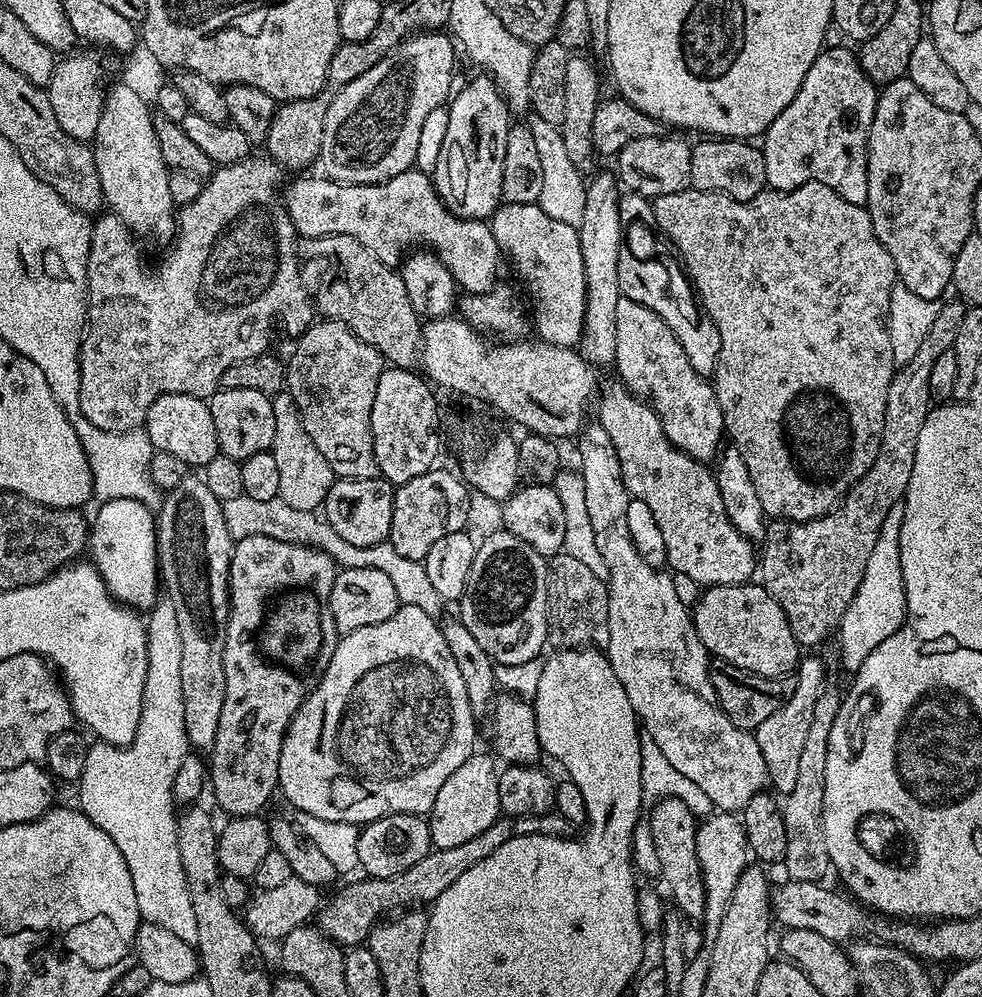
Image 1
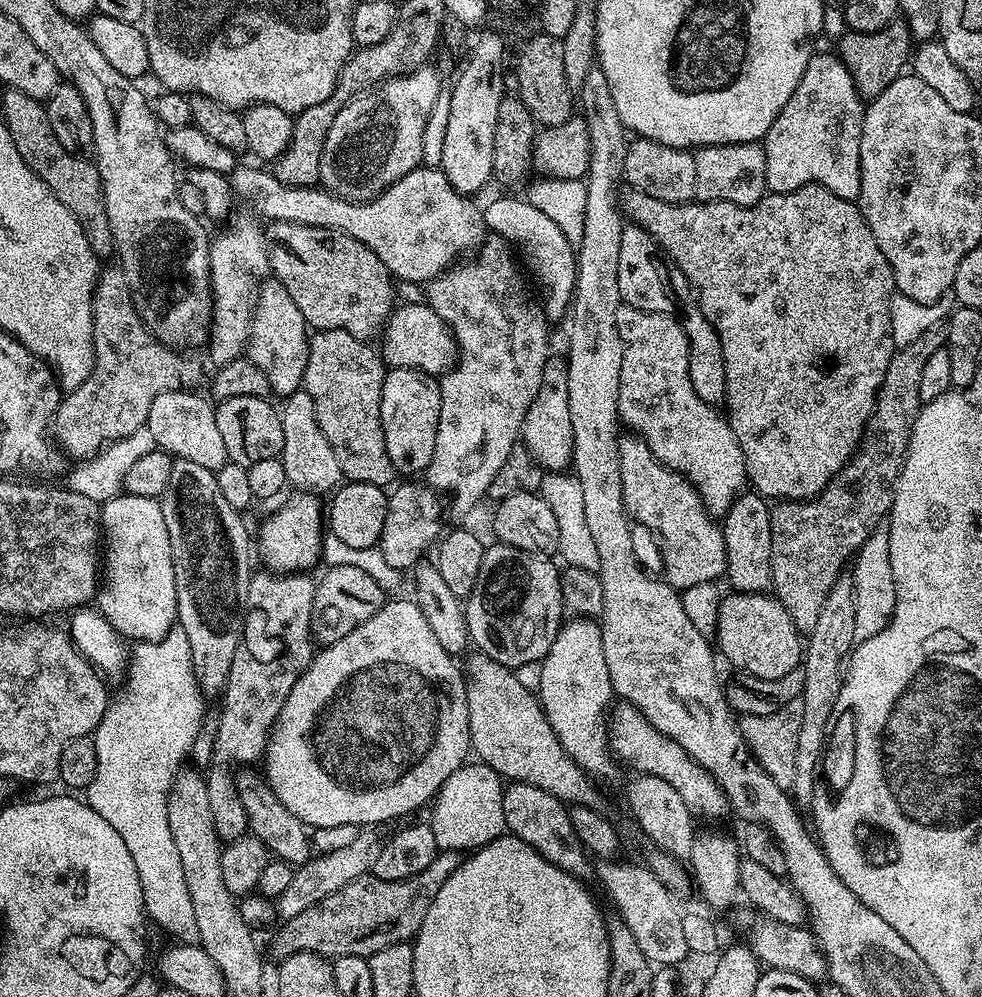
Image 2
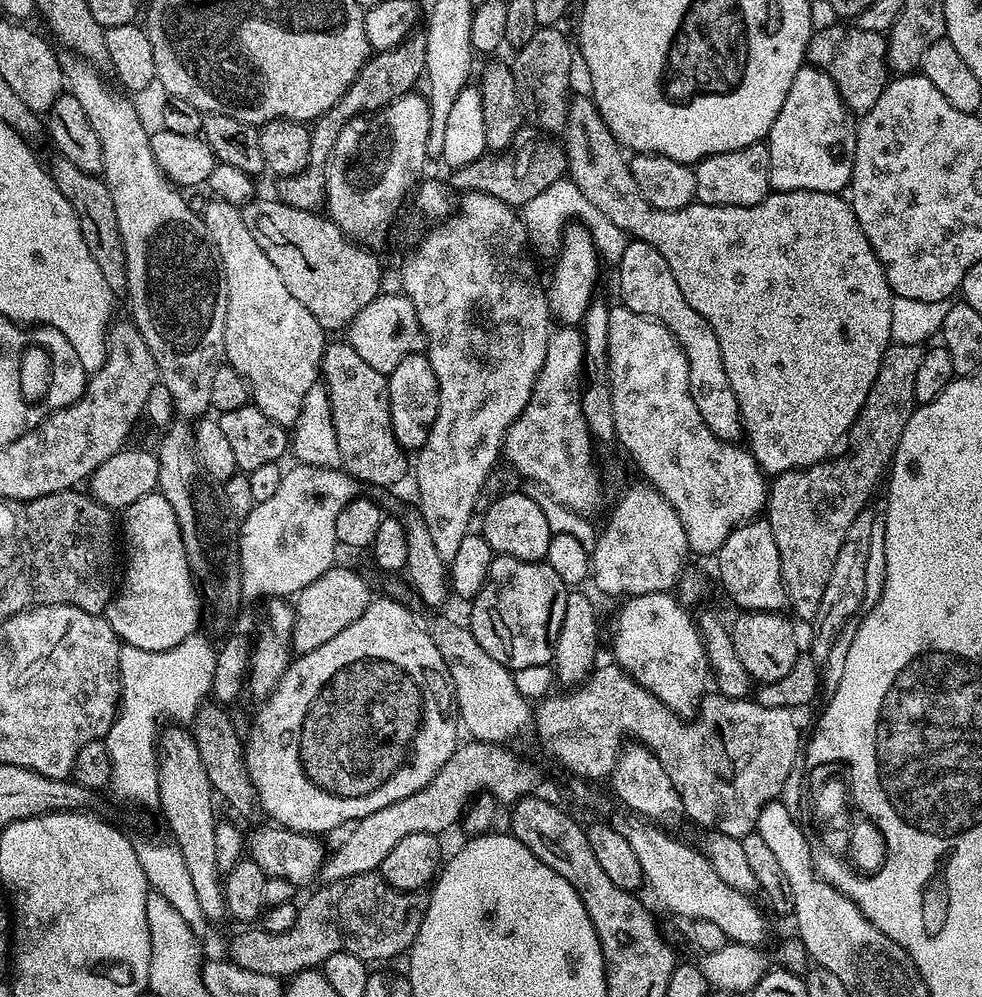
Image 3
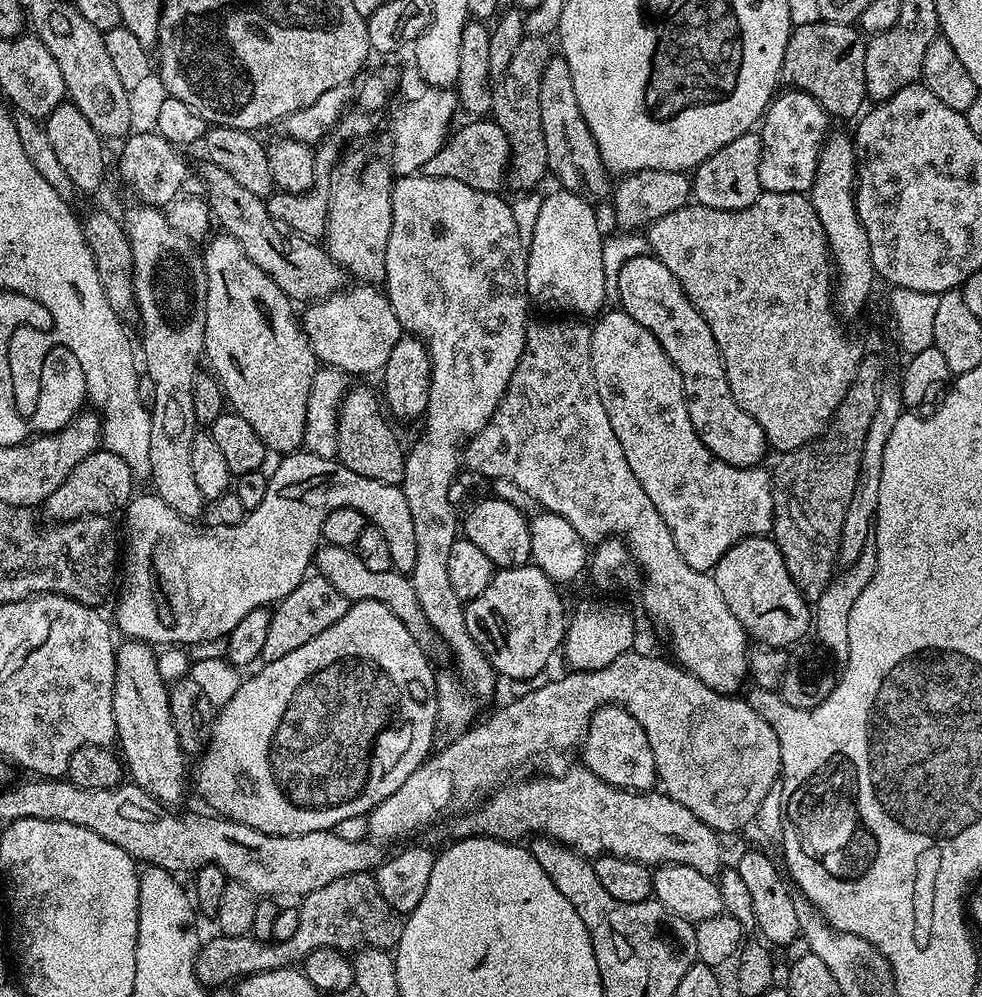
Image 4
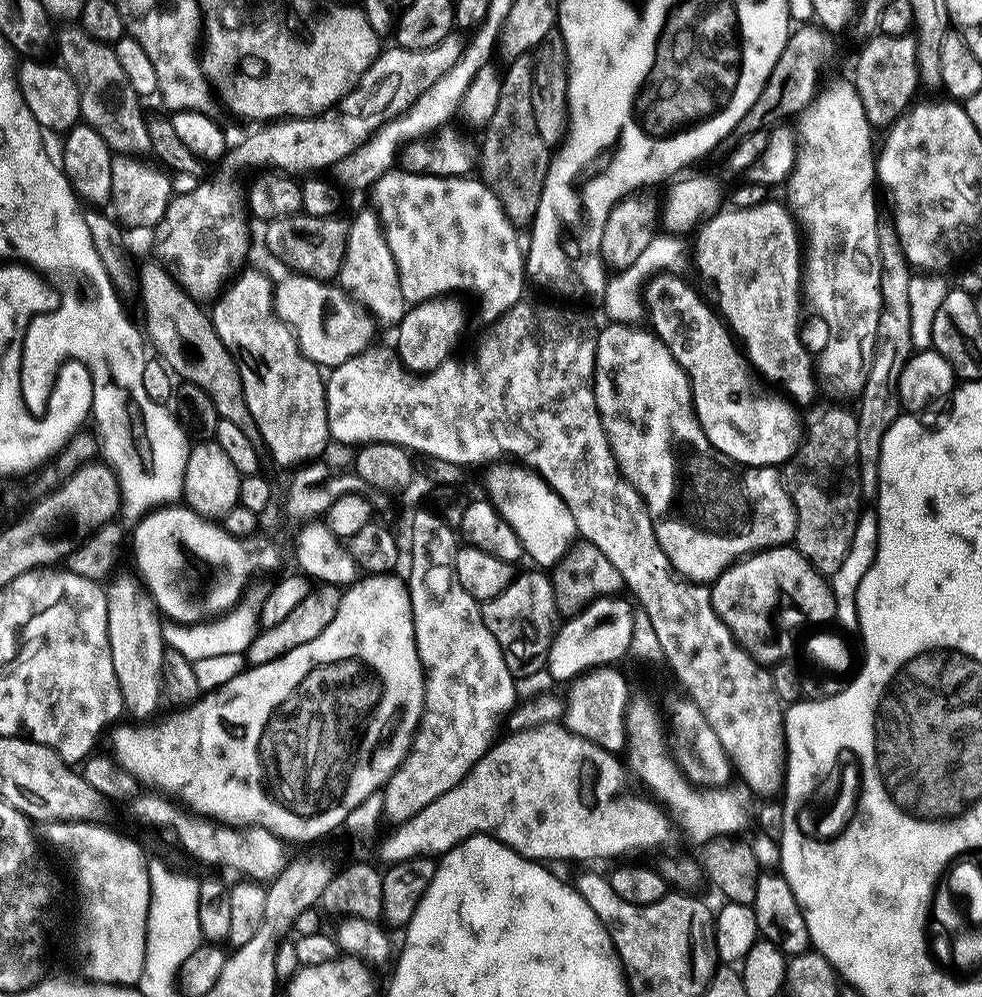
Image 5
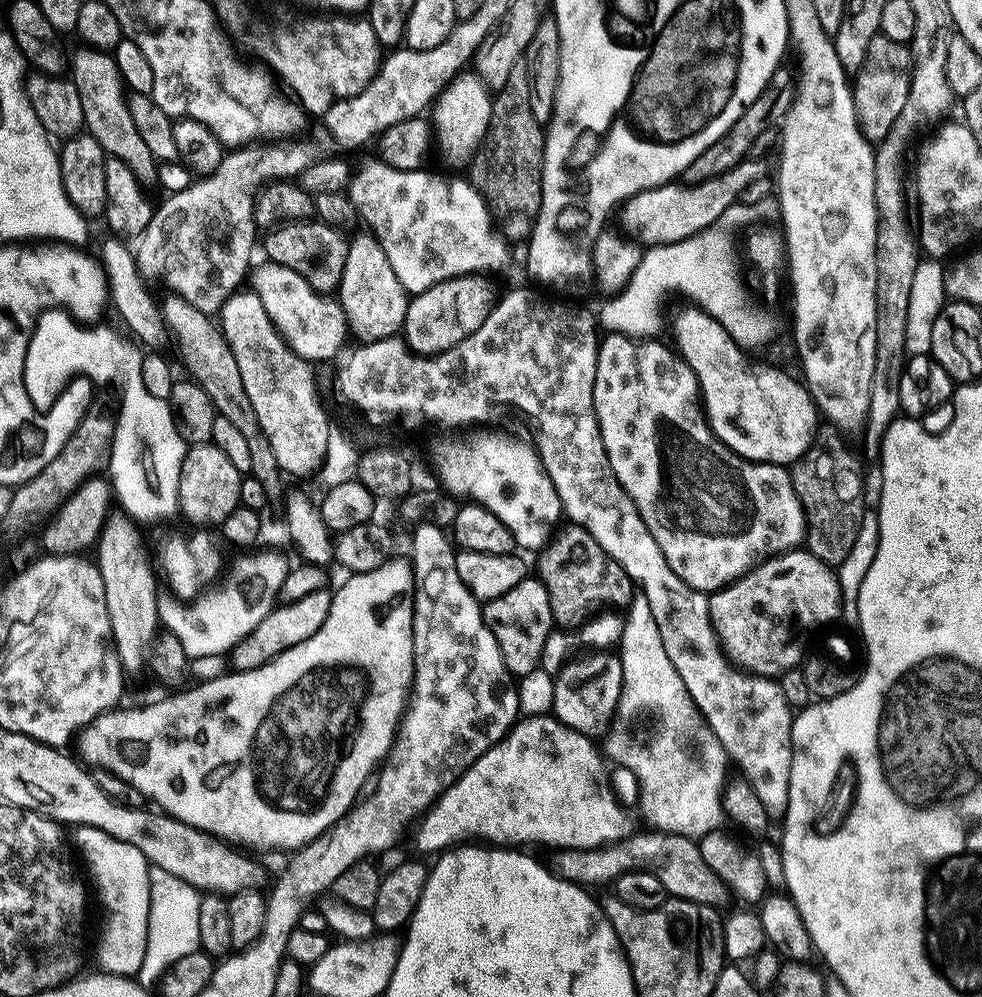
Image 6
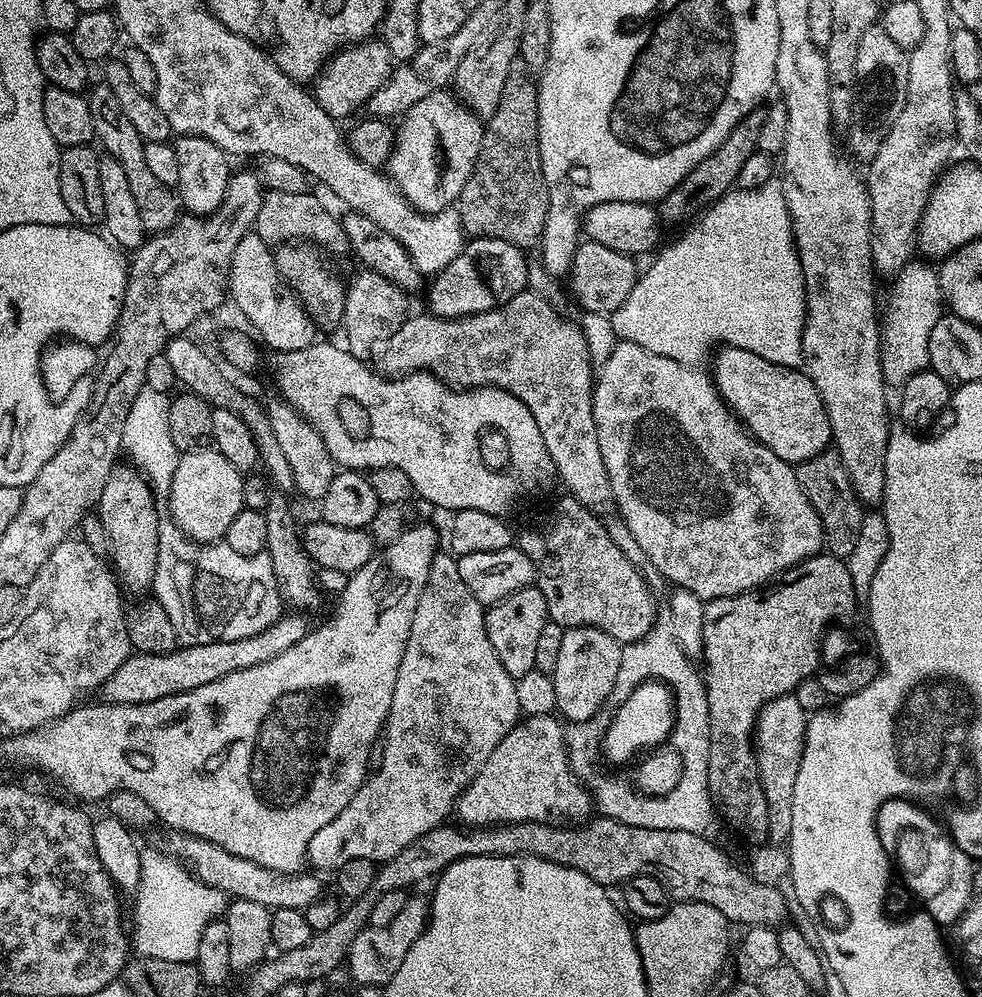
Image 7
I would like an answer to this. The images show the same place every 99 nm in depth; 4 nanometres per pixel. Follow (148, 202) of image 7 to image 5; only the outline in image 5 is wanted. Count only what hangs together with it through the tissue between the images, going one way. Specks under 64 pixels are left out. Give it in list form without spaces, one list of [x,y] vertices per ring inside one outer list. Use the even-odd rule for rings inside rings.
[[[64,26],[55,37],[55,47],[60,47],[59,63],[74,78],[80,99],[80,118],[89,124],[108,143],[116,154],[151,153],[148,120],[140,113],[141,97],[126,82],[126,73],[118,63],[116,49],[111,44],[98,42],[79,26]]]

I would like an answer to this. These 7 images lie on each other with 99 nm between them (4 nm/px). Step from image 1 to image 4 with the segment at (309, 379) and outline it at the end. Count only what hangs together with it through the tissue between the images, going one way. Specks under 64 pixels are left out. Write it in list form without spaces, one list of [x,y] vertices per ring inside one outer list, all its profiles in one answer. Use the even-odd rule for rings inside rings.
[[[351,389],[350,395],[344,398],[338,414],[338,460],[350,470],[354,470],[354,474],[378,478],[378,482],[387,484],[400,484],[406,470],[406,448],[400,445],[395,430],[388,425],[384,410],[386,412],[381,397],[376,397],[370,389]]]

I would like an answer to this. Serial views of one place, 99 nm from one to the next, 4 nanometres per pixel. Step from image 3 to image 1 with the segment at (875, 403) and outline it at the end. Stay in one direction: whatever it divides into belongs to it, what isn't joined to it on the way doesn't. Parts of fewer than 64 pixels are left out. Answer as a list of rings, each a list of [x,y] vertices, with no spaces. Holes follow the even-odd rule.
[[[952,298],[949,304],[941,303],[938,318],[934,326],[930,326],[926,338],[922,338],[922,346],[918,346],[918,354],[914,354],[910,362],[899,365],[893,371],[890,390],[886,396],[886,418],[878,458],[874,466],[870,466],[868,473],[853,484],[839,505],[825,516],[813,520],[772,518],[767,521],[762,541],[764,552],[762,548],[758,556],[758,580],[772,595],[774,602],[782,606],[797,644],[805,649],[812,650],[815,644],[822,643],[831,632],[833,635],[839,629],[842,614],[846,614],[846,606],[850,606],[854,594],[858,594],[858,582],[862,582],[862,574],[866,570],[866,558],[870,558],[874,550],[874,542],[878,542],[882,522],[886,522],[886,514],[890,514],[890,509],[904,499],[904,492],[910,482],[910,470],[914,470],[914,454],[918,450],[918,430],[922,430],[922,422],[926,422],[934,404],[930,394],[930,373],[935,360],[941,354],[952,351],[954,337],[958,334],[965,307],[964,301],[959,298]]]

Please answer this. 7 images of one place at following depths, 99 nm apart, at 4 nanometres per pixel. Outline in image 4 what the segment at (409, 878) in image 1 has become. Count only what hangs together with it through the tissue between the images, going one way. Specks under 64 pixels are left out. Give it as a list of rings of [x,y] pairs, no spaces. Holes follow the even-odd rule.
[[[371,871],[346,874],[303,897],[302,904],[304,909],[300,912],[300,926],[289,940],[280,940],[272,945],[257,938],[225,939],[225,970],[232,976],[243,978],[258,972],[273,972],[276,968],[291,968],[319,948],[359,950],[370,947],[392,950],[404,936],[405,921],[401,913],[386,902]]]

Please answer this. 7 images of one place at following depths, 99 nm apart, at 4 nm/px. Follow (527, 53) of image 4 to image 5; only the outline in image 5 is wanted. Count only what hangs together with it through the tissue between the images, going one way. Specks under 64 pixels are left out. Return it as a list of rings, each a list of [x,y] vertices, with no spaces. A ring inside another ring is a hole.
[[[525,54],[518,57],[516,60],[511,61],[507,65],[508,68],[504,72],[504,77],[500,80],[500,93],[496,96],[496,101],[491,105],[494,110],[494,118],[490,118],[490,122],[483,129],[484,132],[484,145],[481,143],[478,148],[478,176],[483,180],[484,184],[495,194],[498,202],[502,206],[502,210],[506,214],[506,218],[517,226],[531,225],[532,220],[538,214],[538,202],[542,198],[542,190],[546,182],[546,174],[548,173],[548,161],[550,159],[550,148],[548,152],[548,140],[538,134],[538,125],[534,122],[534,106],[532,105],[532,73],[534,71],[534,60],[531,55]]]

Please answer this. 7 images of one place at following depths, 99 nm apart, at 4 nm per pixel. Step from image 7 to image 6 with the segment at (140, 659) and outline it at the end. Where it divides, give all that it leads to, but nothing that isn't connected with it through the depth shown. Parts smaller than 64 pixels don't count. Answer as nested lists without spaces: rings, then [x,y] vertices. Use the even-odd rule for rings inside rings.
[[[327,587],[314,590],[297,600],[281,603],[268,612],[266,618],[262,618],[262,622],[254,626],[254,630],[250,630],[238,643],[231,645],[231,667],[238,672],[254,670],[258,666],[270,663],[278,654],[298,646],[298,642],[306,642],[306,638],[314,635],[322,626],[322,622],[326,622],[331,606],[332,592]]]

